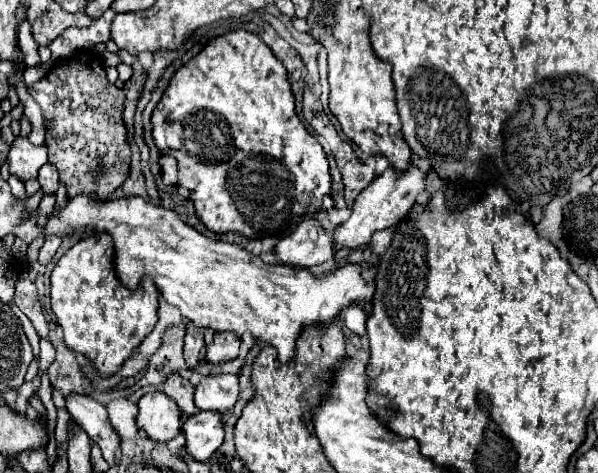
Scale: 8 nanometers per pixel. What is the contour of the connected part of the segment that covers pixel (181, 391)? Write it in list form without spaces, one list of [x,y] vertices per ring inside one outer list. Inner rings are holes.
[[[172,372],[164,380],[164,394],[170,396],[186,416],[192,416],[196,412],[194,406],[194,384],[186,378],[182,378],[178,372]]]

